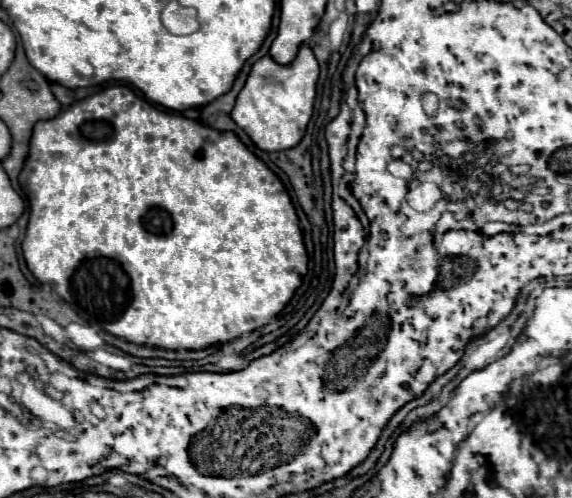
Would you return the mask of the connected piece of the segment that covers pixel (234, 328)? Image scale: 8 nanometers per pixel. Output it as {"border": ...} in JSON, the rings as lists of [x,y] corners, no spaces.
{"border":[[[111,85],[101,93],[77,101],[53,119],[37,121],[19,183],[30,207],[27,235],[21,247],[33,277],[39,283],[51,285],[53,291],[69,307],[73,307],[85,323],[99,323],[99,327],[107,333],[123,337],[135,345],[181,351],[205,349],[215,343],[233,341],[247,331],[267,325],[301,285],[301,273],[307,273],[307,251],[299,219],[279,177],[261,159],[257,159],[235,133],[223,133],[181,114],[161,111],[127,85]]]}

